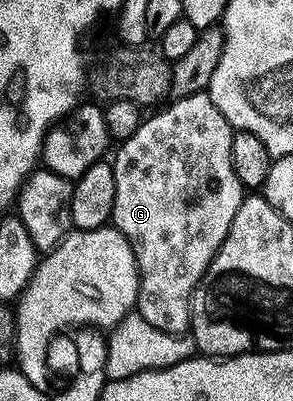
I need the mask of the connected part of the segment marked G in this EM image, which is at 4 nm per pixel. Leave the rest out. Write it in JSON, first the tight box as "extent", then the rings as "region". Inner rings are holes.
{"extent":[111,91,245,335],"region":[[[198,91],[197,93],[193,93],[192,95],[184,95],[182,97],[176,98],[174,101],[176,103],[168,102],[166,104],[166,106],[168,105],[168,107],[165,108],[164,111],[156,110],[154,113],[151,113],[156,113],[156,115],[151,115],[148,117],[148,119],[146,116],[146,118],[144,118],[142,122],[140,122],[139,128],[137,129],[137,133],[133,133],[133,137],[129,137],[128,139],[122,140],[122,142],[118,144],[119,152],[116,153],[115,159],[113,158],[113,166],[115,168],[115,200],[113,201],[113,213],[111,214],[111,223],[129,241],[129,245],[131,246],[131,248],[133,249],[133,253],[135,254],[135,260],[137,261],[137,269],[139,270],[139,302],[137,304],[137,314],[139,314],[141,317],[145,317],[145,321],[149,321],[149,325],[153,325],[154,327],[156,327],[157,329],[161,329],[165,333],[181,335],[184,334],[184,332],[186,332],[191,325],[191,298],[189,298],[189,293],[187,293],[187,291],[183,291],[183,289],[185,289],[185,281],[181,283],[181,265],[185,267],[185,263],[191,263],[191,255],[203,255],[203,259],[208,259],[210,262],[213,261],[213,257],[217,254],[217,252],[219,252],[219,250],[221,249],[221,245],[225,241],[225,237],[229,233],[229,225],[233,225],[233,217],[237,217],[237,209],[241,209],[241,205],[243,204],[243,200],[245,198],[245,188],[243,186],[242,181],[237,177],[237,173],[233,169],[233,157],[231,156],[231,150],[233,149],[233,128],[231,122],[229,122],[228,119],[221,113],[221,109],[217,109],[217,105],[213,105],[213,101],[211,100],[210,94],[208,94],[207,91]],[[207,173],[209,173],[211,177],[215,177],[215,217],[211,217],[211,221],[209,221],[209,229],[159,229],[159,227],[161,227],[161,215],[163,215],[163,223],[165,223],[165,227],[169,225],[169,223],[167,223],[167,219],[165,219],[165,217],[167,217],[167,215],[165,215],[165,209],[167,209],[167,203],[169,203],[169,199],[167,199],[167,197],[169,197],[169,195],[171,195],[171,197],[175,197],[175,199],[173,199],[173,203],[175,203],[177,207],[183,207],[183,209],[187,211],[187,205],[189,205],[187,197],[191,197],[193,189],[197,189],[197,187],[199,187],[197,183],[201,183],[201,179],[205,179],[205,175],[207,175]]]}

